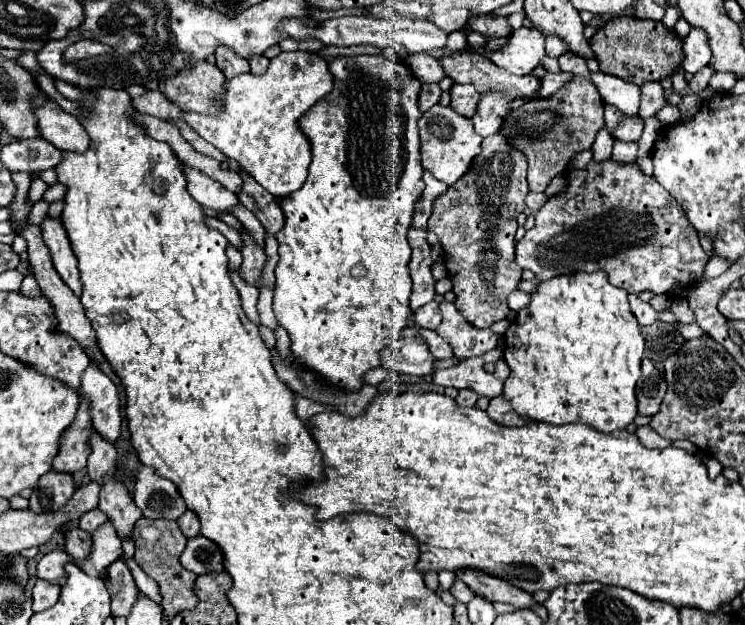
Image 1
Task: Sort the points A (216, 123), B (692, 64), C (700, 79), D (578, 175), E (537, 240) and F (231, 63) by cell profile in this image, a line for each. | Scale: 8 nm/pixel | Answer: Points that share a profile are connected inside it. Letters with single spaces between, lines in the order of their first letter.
A
B
C
D E
F

